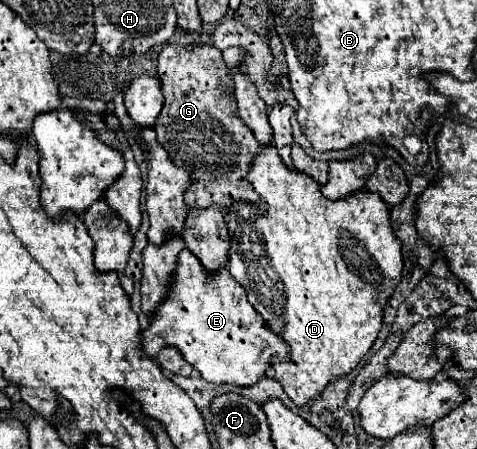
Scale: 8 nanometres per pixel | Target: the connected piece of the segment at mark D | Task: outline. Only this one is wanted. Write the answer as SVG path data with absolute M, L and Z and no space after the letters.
M266 143L254 155L248 181L266 203L266 213L260 215L260 207L252 207L252 203L236 203L232 211L226 211L228 233L232 235L228 271L246 289L248 301L270 329L290 345L288 361L274 359L274 379L296 405L308 407L308 401L332 379L352 371L378 337L382 309L400 283L402 245L392 233L388 207L380 195L360 189L336 201L324 199L320 185L310 175L284 165L274 143Z

